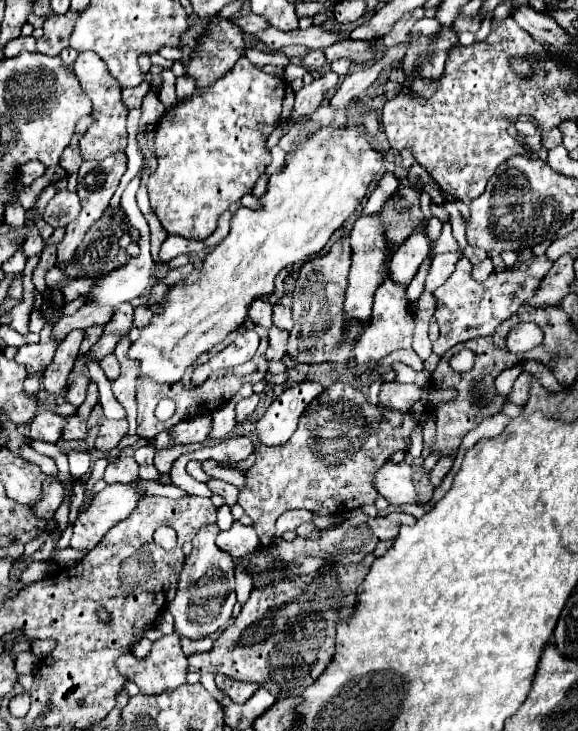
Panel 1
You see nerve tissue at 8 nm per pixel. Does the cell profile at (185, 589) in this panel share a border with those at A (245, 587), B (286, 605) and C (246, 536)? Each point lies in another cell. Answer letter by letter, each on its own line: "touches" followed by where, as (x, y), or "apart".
A: touches (234, 580)
B: touches (225, 628)
C: touches (222, 549)

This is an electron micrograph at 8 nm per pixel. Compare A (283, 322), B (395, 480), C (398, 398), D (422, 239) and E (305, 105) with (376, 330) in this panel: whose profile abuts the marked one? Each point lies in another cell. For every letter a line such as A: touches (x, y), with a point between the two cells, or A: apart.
A: apart
B: apart
C: apart
D: touches (397, 282)
E: apart

